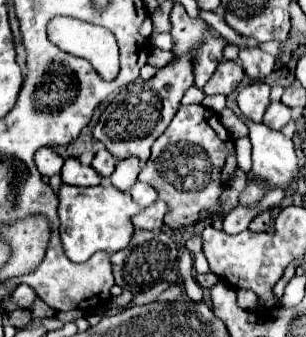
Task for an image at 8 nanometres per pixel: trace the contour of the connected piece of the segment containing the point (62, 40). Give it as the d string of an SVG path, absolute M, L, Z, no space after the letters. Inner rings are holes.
M57 16L55 20L49 22L49 38L61 50L91 62L91 66L95 68L95 72L99 72L99 76L103 76L103 80L113 80L115 74L119 74L119 48L117 48L117 40L111 30L77 20L77 18Z

